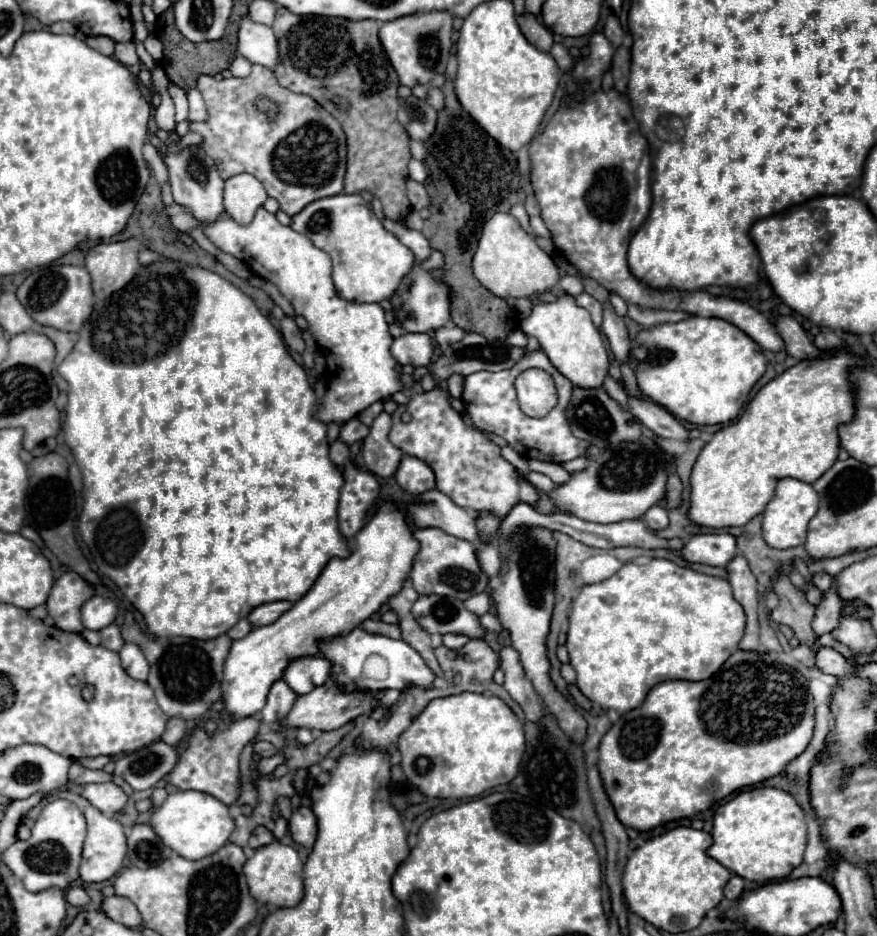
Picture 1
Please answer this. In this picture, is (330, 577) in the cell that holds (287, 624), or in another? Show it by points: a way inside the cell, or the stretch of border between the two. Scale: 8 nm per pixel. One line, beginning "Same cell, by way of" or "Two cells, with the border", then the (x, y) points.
Same cell, by way of (311, 601)

